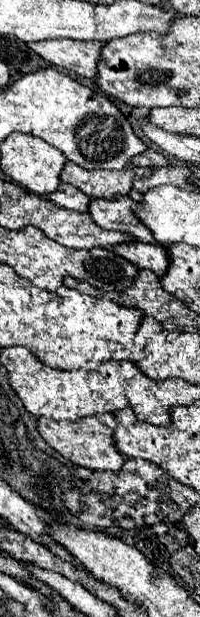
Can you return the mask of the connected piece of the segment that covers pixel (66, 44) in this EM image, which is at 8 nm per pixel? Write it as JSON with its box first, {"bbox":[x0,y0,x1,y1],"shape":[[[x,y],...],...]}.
{"bbox":[30,39,104,83],"shape":[[[48,39],[30,43],[30,49],[34,49],[48,63],[74,71],[76,75],[94,83],[98,79],[98,61],[102,47],[104,43],[100,41],[72,41],[72,39]]]}

